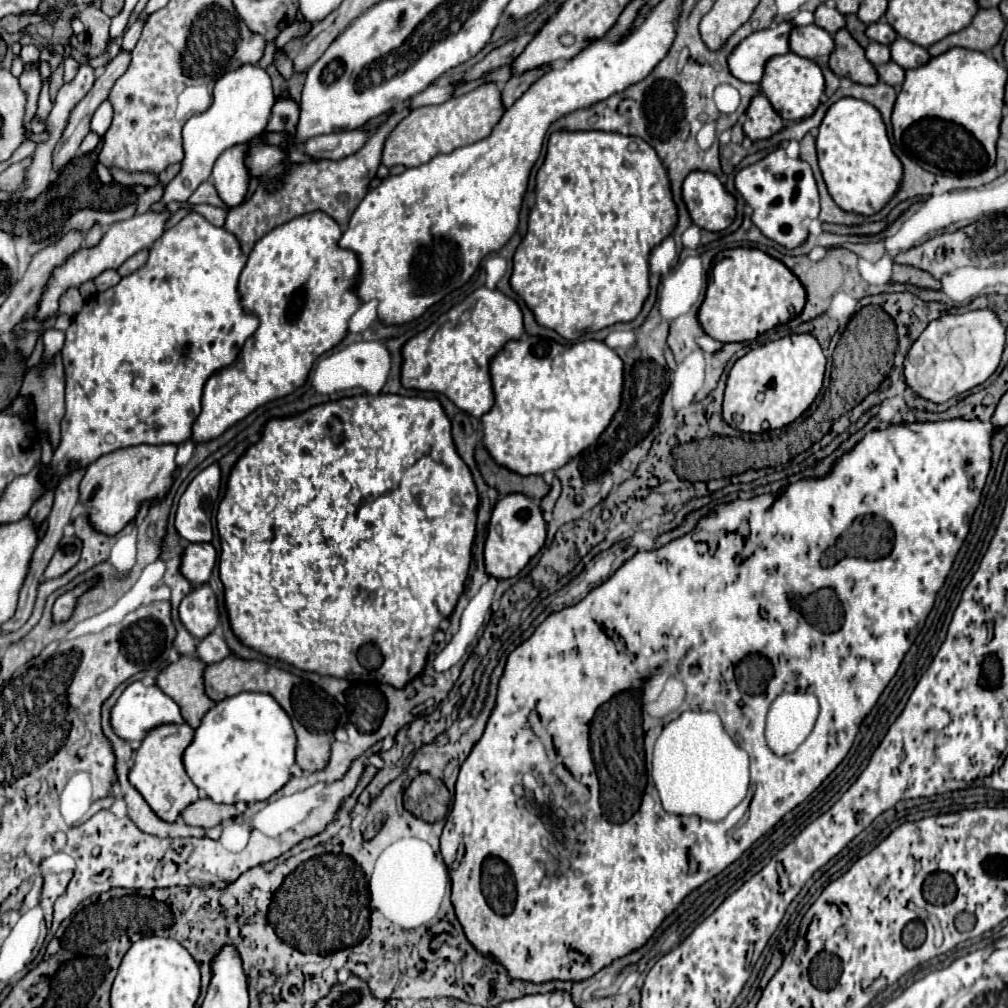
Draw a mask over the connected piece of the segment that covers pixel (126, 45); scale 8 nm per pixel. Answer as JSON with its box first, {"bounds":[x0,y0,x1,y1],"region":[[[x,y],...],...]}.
{"bounds":[120,20,144,52],"region":[[[136,20],[136,22],[124,32],[120,50],[124,50],[124,52],[132,52],[132,50],[134,50],[134,46],[136,46],[136,42],[138,42],[138,38],[140,38],[140,32],[142,32],[142,24],[144,24],[142,20]]]}

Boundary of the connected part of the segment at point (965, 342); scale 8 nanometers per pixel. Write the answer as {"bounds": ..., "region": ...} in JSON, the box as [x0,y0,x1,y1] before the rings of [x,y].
{"bounds":[904,308,1004,404],"region":[[[984,308],[984,310],[972,310],[958,316],[940,316],[938,320],[930,322],[928,328],[918,336],[918,340],[912,344],[912,348],[906,354],[904,360],[904,380],[910,386],[910,390],[926,400],[932,400],[934,404],[942,404],[962,392],[972,390],[974,386],[988,380],[994,370],[998,368],[1002,350],[1004,350],[1004,326],[998,320],[998,316]]]}

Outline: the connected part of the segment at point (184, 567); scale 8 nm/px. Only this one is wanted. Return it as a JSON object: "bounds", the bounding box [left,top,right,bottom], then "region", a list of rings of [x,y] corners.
{"bounds":[180,542,218,586],"region":[[[206,542],[206,544],[188,544],[182,564],[180,564],[180,572],[196,586],[206,584],[208,578],[212,576],[212,570],[216,566],[218,560],[218,552],[216,548]]]}

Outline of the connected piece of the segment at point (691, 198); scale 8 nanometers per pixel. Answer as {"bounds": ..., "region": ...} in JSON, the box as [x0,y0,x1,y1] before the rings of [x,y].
{"bounds":[682,172,736,232],"region":[[[690,172],[682,196],[694,224],[704,230],[720,232],[736,220],[736,198],[712,172]]]}

